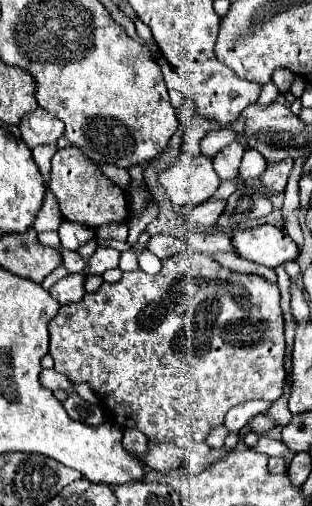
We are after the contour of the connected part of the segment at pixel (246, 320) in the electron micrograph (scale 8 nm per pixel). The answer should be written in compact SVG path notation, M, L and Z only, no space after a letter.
M185 250L173 258L161 262L161 272L145 274L143 270L125 272L117 284L101 284L95 294L85 294L81 302L71 306L61 306L59 314L49 324L49 354L55 360L55 370L65 374L71 382L87 382L97 392L101 408L109 422L115 422L121 428L137 428L149 440L167 440L177 446L191 446L203 442L213 426L223 424L227 410L247 400L279 400L283 394L287 372L283 368L285 356L285 336L283 336L283 312L279 306L279 288L269 284L261 276L239 274L223 268L209 254L197 254Z

